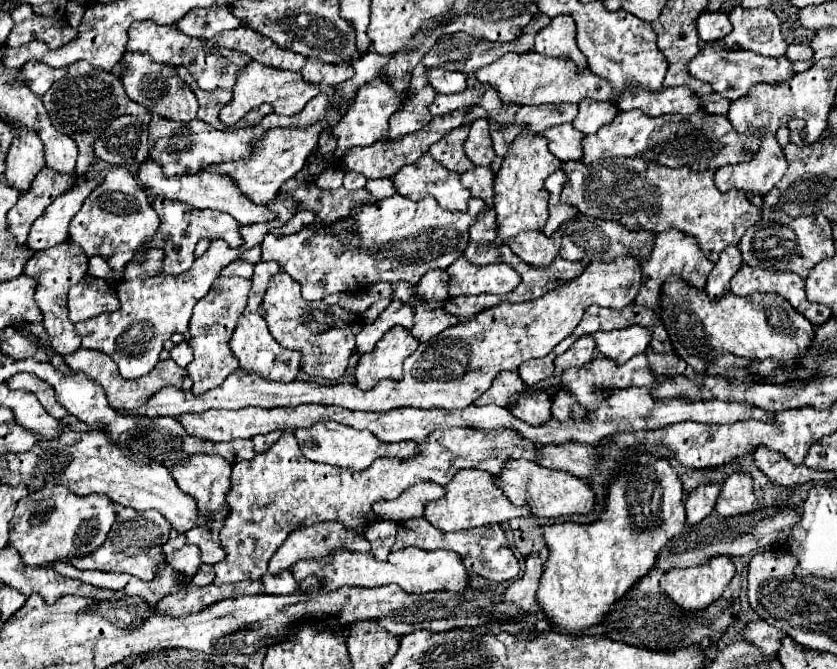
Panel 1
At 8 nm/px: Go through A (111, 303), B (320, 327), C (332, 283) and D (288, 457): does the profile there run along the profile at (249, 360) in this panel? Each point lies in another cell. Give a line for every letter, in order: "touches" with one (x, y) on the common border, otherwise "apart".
A: apart
B: touches (269, 328)
C: touches (275, 261)
D: apart

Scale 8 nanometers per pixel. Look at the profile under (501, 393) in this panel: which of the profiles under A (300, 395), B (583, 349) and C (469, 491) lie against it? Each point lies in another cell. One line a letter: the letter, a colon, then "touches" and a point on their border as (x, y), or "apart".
A: touches (492, 382)
B: apart
C: apart

